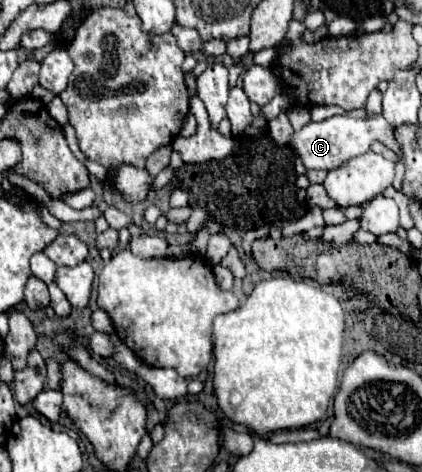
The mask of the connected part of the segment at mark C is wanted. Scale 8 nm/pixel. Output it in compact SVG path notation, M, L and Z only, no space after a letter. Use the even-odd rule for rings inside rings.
M381 114L377 116L365 116L365 118L351 118L351 116L331 116L327 120L321 122L309 122L307 126L303 126L301 130L293 132L291 140L289 140L289 148L299 156L299 160L303 162L303 166L307 170L313 168L321 168L321 170L333 170L337 168L341 162L361 156L369 150L371 142L379 140L381 144L385 144L389 150L393 150L397 154L397 178L393 182L395 188L401 186L403 174L405 174L405 166L403 166L403 156L401 156L401 148L393 136L393 128L385 122L385 118Z

